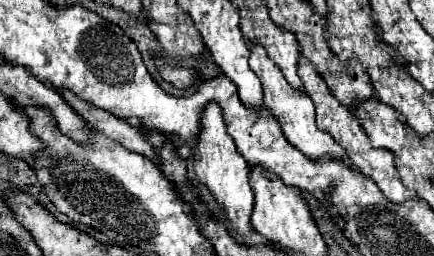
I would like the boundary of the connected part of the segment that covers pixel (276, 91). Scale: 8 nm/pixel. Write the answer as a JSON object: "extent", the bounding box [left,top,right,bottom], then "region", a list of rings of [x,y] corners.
{"extent":[250,45,348,161],"region":[[[250,45],[250,67],[254,69],[254,73],[258,75],[258,79],[262,81],[262,89],[264,89],[264,105],[266,109],[278,119],[286,139],[298,147],[304,155],[308,155],[310,159],[320,159],[324,155],[332,155],[334,159],[340,159],[340,161],[348,161],[344,157],[344,149],[324,131],[320,131],[316,127],[316,113],[314,113],[314,105],[312,105],[312,99],[304,93],[304,91],[298,91],[298,89],[292,89],[292,85],[288,85],[286,77],[280,73],[280,69],[276,69],[276,63],[268,57],[266,49],[262,45]]]}

